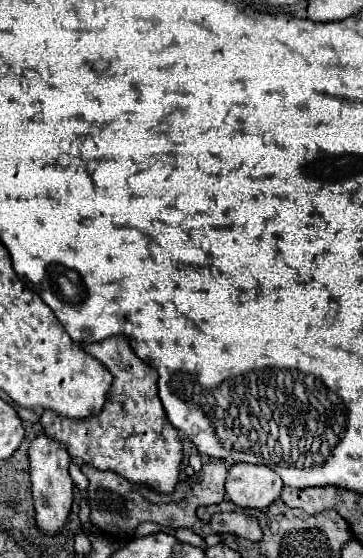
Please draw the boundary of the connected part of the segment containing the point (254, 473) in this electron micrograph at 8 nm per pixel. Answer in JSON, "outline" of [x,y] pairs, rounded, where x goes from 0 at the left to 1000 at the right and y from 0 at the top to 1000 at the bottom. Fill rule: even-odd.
{"outline":[[[645,832],[628,842],[623,885],[661,910],[727,914],[771,892],[777,864],[771,853],[738,835]]]}

